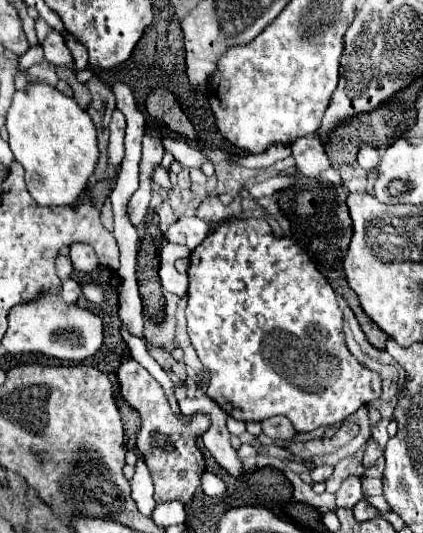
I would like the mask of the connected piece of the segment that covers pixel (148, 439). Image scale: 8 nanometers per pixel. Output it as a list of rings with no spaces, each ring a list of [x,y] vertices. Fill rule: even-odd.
[[[135,359],[125,361],[119,367],[119,385],[123,399],[135,407],[141,415],[141,429],[137,433],[137,449],[143,455],[155,483],[155,501],[191,501],[197,487],[201,485],[201,475],[205,471],[205,459],[197,447],[197,437],[203,435],[211,421],[207,415],[197,413],[193,417],[179,417],[173,413],[163,387],[151,377],[151,373],[141,367]]]

